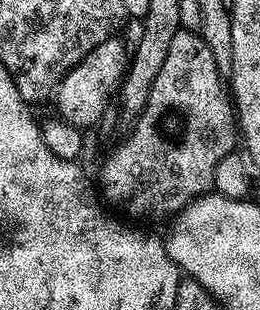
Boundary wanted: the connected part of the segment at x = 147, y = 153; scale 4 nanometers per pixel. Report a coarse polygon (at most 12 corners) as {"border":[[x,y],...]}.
{"border":[[183,29],[102,167],[134,219],[213,188],[236,112],[201,35]]}

